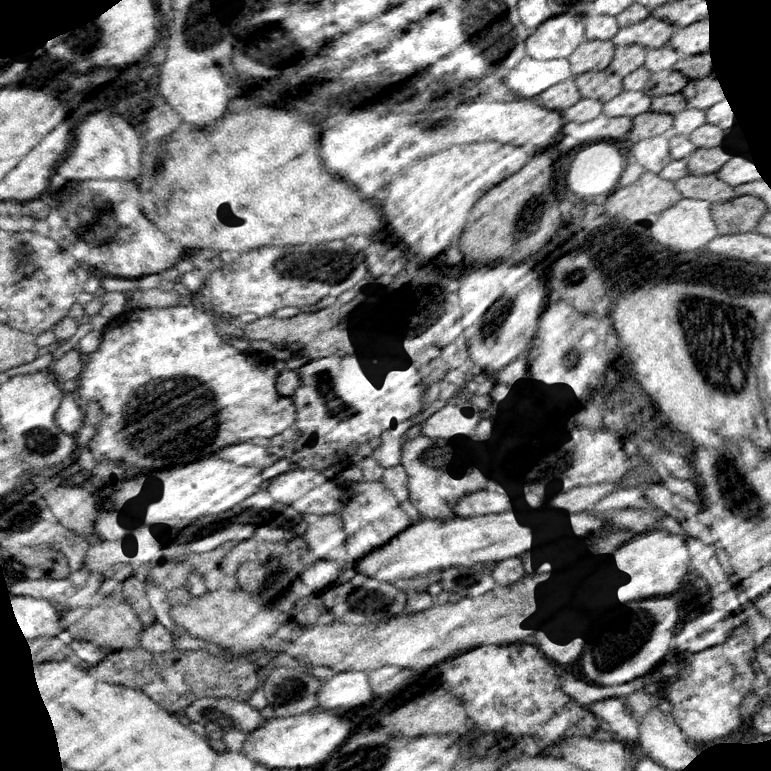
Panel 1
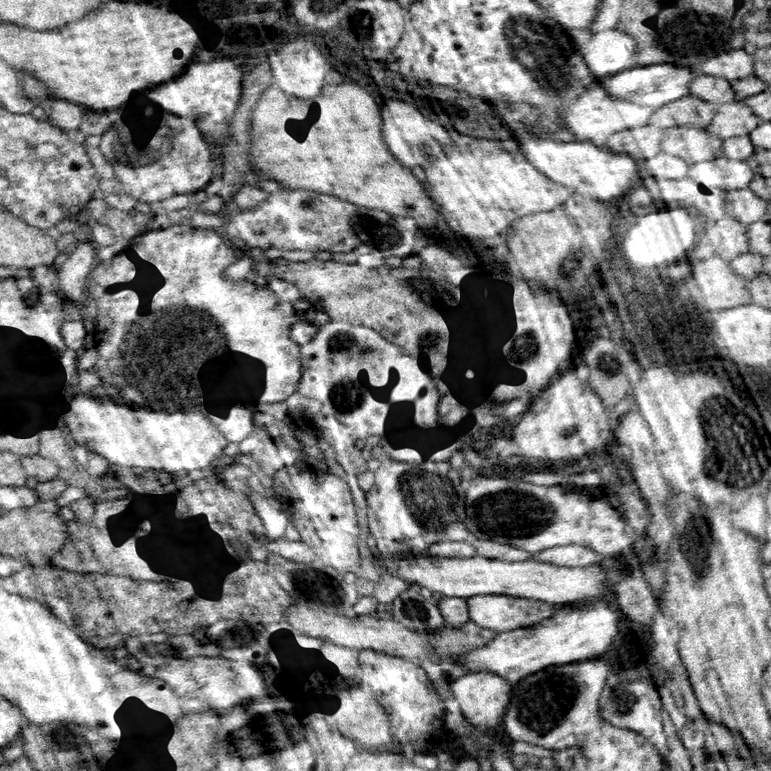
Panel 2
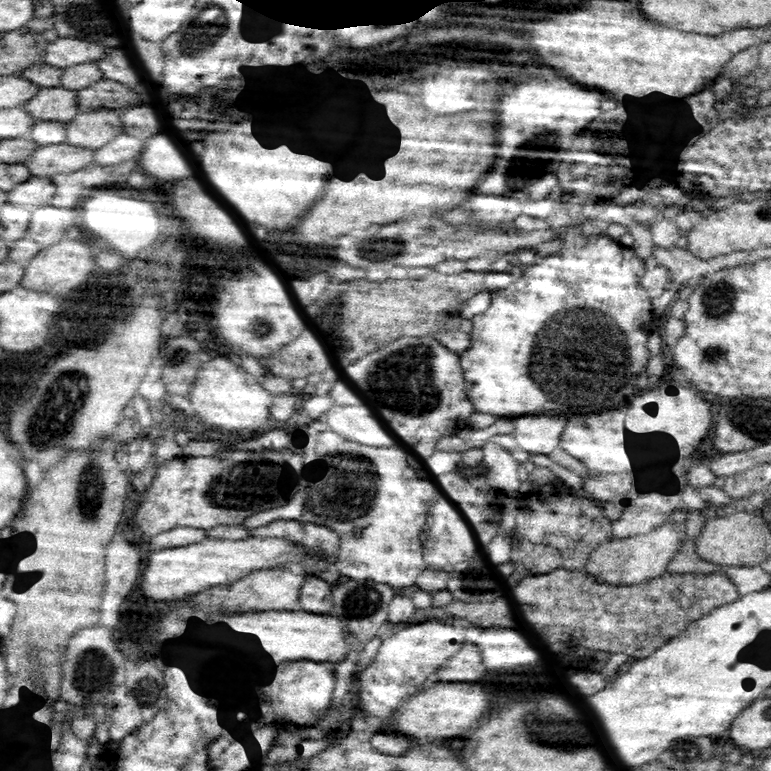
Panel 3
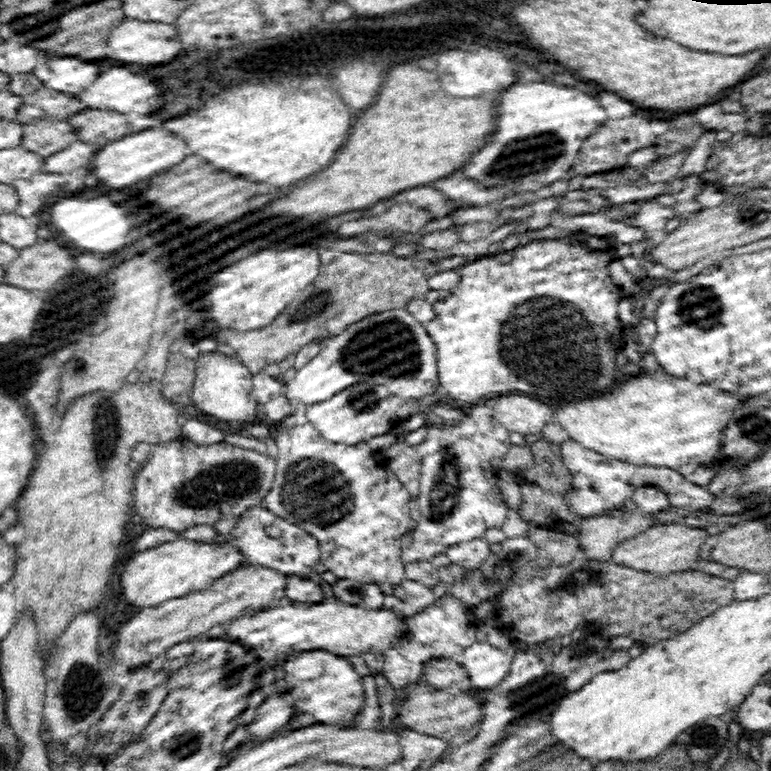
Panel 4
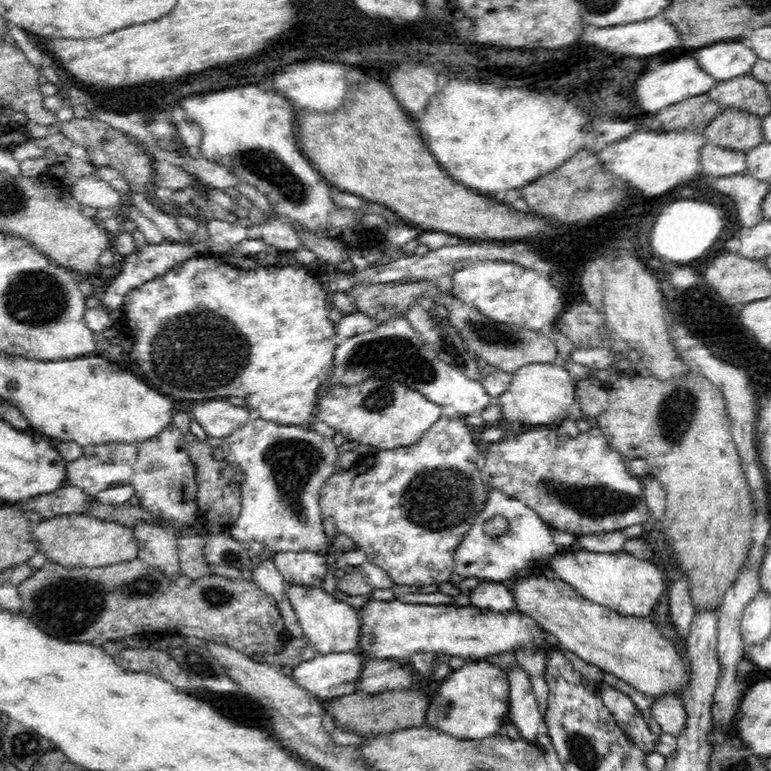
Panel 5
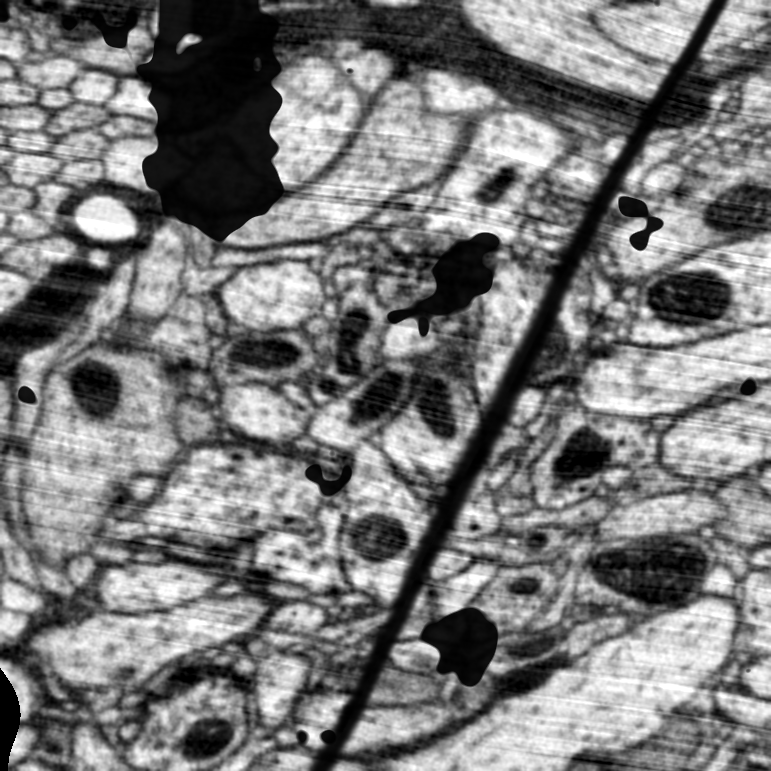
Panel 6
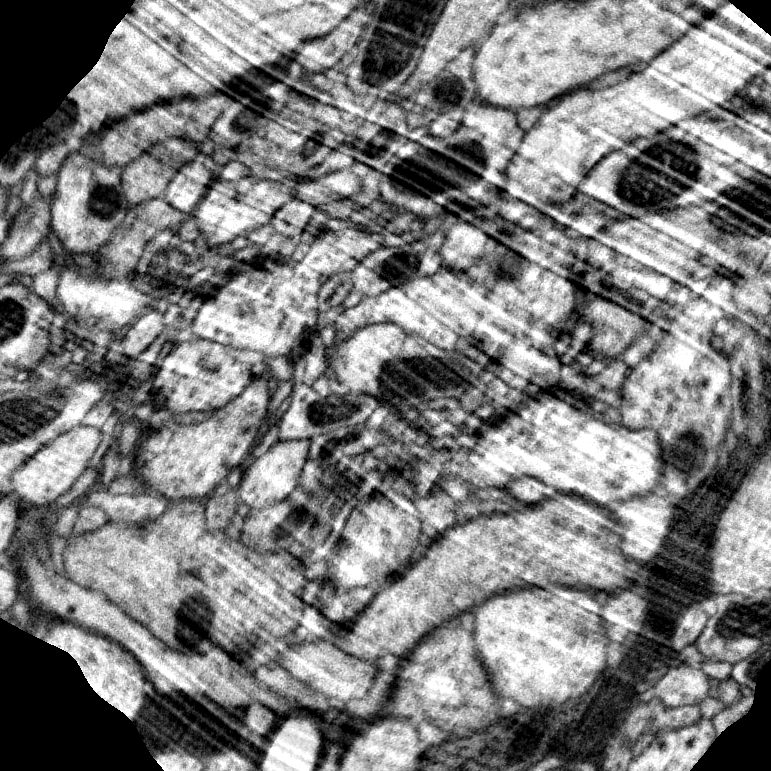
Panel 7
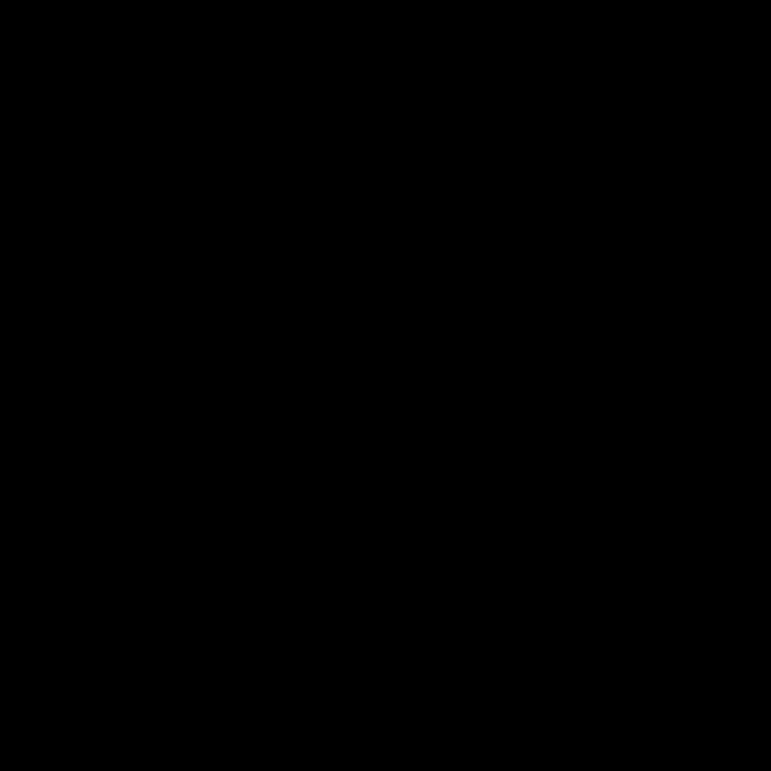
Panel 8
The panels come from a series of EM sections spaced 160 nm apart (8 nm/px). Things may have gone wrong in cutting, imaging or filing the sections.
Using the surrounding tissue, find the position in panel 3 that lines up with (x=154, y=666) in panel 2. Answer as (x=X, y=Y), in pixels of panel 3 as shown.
(x=600, y=684)

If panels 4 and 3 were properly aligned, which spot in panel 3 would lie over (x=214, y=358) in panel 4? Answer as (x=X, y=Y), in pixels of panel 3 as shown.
(x=225, y=366)

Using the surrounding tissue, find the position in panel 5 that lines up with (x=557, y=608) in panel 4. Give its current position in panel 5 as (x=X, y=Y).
(x=207, y=617)

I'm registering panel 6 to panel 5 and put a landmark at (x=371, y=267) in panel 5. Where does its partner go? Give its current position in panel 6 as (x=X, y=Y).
(x=418, y=268)

